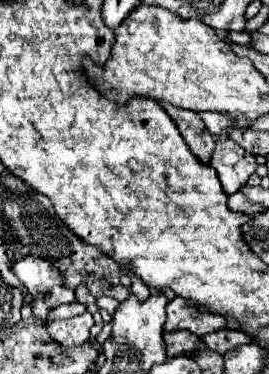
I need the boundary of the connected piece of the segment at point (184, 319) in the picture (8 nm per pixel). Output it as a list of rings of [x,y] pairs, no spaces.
[[[175,296],[167,304],[167,322],[165,332],[177,332],[177,330],[189,330],[197,336],[205,336],[211,332],[219,332],[227,328],[227,320],[221,314],[213,314],[203,306],[191,304],[185,298]]]

